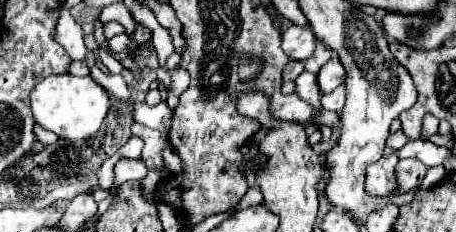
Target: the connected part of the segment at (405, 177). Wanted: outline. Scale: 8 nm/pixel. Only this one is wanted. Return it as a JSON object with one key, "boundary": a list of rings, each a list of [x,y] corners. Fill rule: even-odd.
{"boundary":[[[416,158],[400,160],[396,170],[398,170],[398,184],[402,186],[402,194],[408,192],[410,188],[418,186],[426,176],[426,166]]]}

